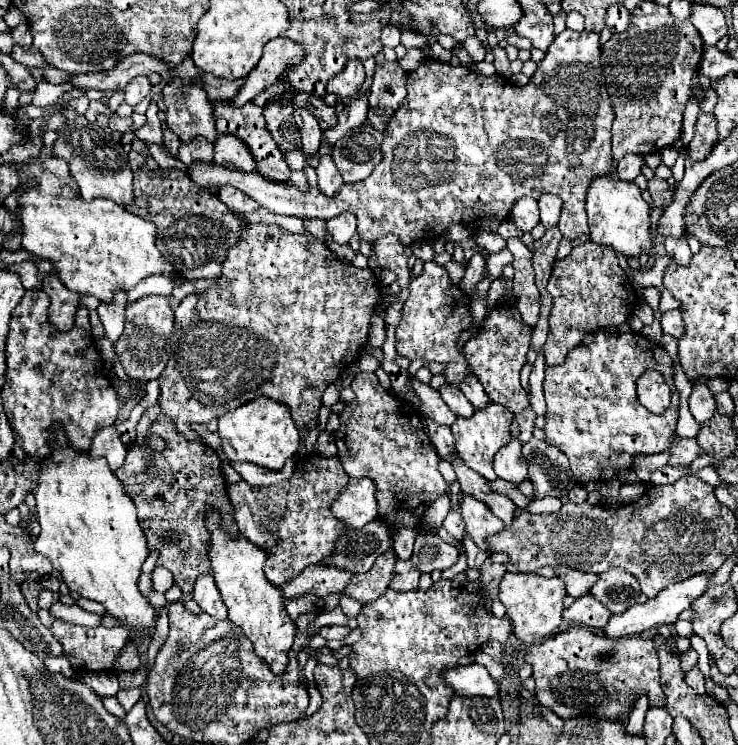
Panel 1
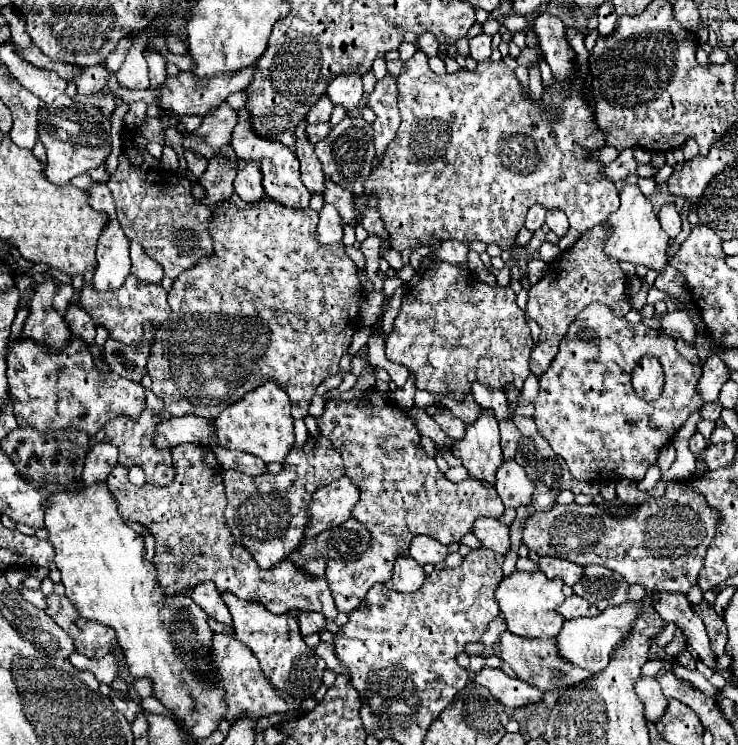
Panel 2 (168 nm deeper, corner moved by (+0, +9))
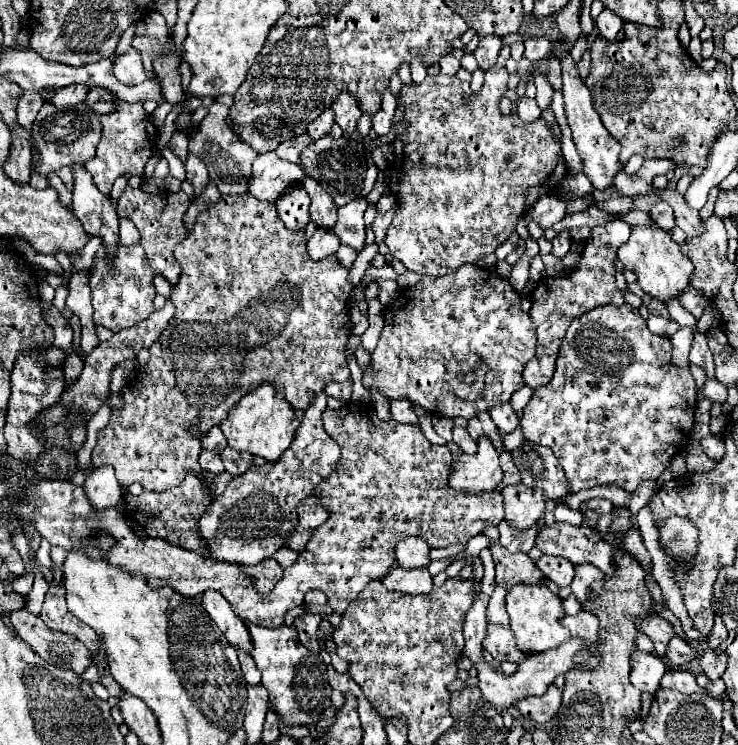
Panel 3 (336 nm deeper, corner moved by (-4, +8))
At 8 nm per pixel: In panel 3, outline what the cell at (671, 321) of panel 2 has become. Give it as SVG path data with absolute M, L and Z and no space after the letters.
M695 330L695 334L693 334L693 346L691 346L691 352L689 352L689 360L691 360L691 364L697 364L697 366L705 368L709 378L715 376L713 352L707 346L707 336L701 334L699 330Z

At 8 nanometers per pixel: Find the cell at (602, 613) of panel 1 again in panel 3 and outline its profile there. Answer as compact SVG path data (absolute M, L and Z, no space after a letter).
M579 610L575 616L563 616L561 624L567 626L573 636L579 636L579 638L585 638L585 640L597 638L599 622L597 622L597 616L593 612Z

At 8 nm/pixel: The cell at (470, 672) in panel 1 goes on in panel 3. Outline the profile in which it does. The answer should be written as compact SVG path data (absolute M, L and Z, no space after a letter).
M549 686L549 690L543 696L533 696L533 698L521 698L513 710L523 716L525 720L533 720L537 724L547 722L557 714L561 706L561 692L555 686Z

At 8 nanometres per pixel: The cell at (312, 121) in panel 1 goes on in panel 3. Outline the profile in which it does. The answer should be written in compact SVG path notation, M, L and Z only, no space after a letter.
M307 174L303 178L303 188L311 198L311 220L319 228L333 228L337 218L337 204L333 202L333 196Z

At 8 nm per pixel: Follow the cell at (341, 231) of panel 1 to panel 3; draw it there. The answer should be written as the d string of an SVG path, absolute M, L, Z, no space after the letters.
M317 228L315 234L309 238L307 252L313 260L321 260L321 258L333 256L339 246L341 246L341 242L337 242L337 234L333 234L333 230Z

